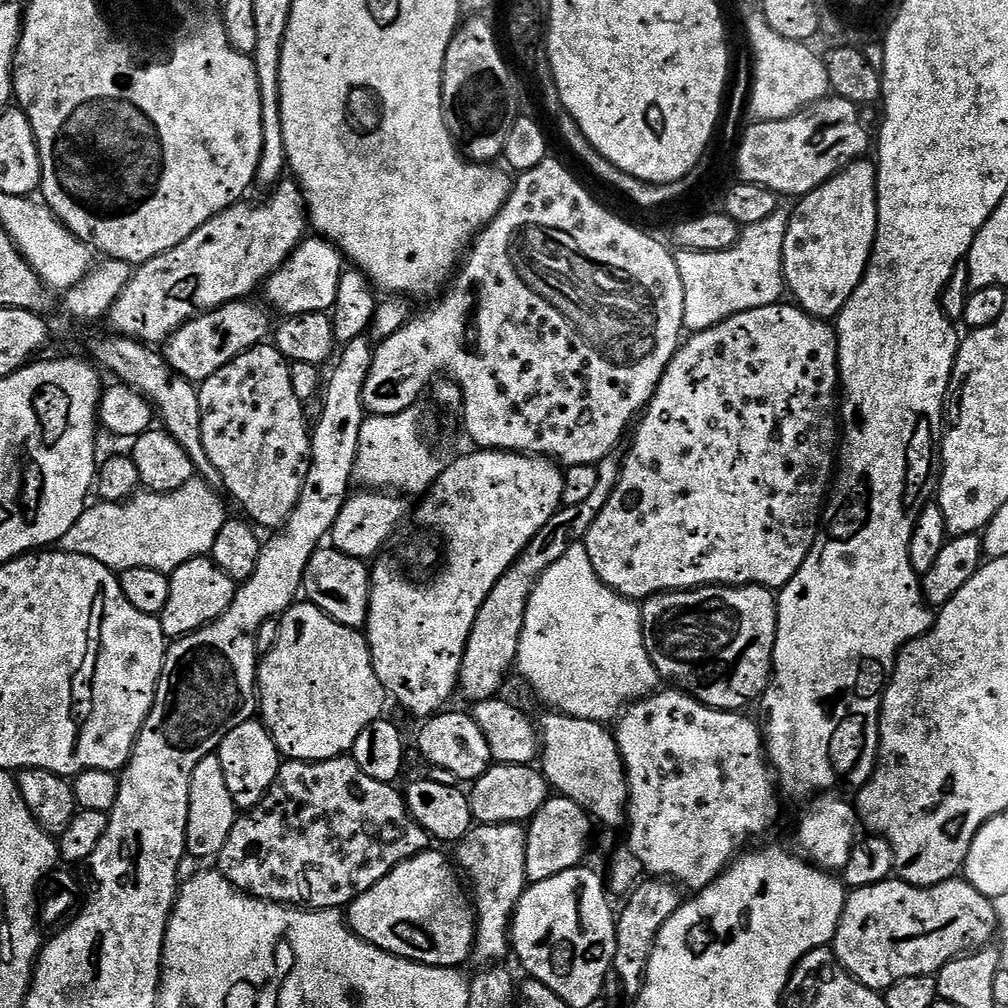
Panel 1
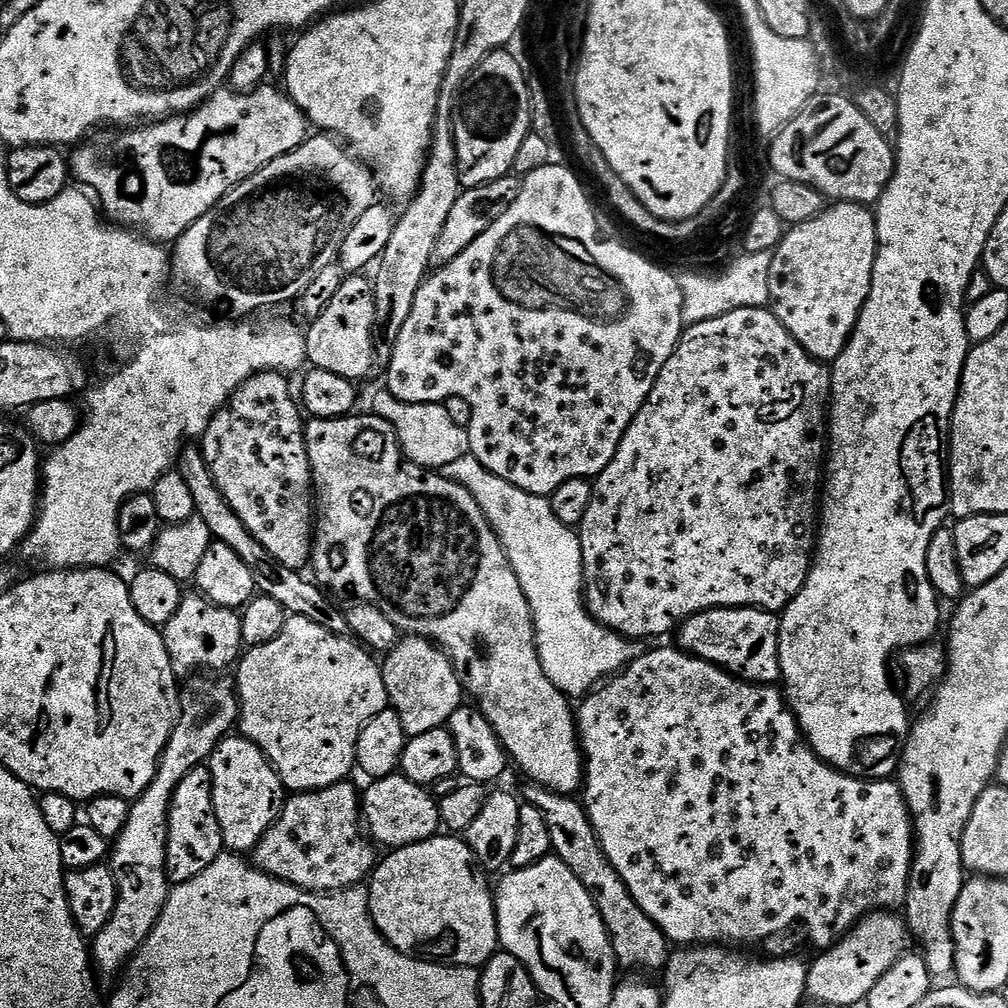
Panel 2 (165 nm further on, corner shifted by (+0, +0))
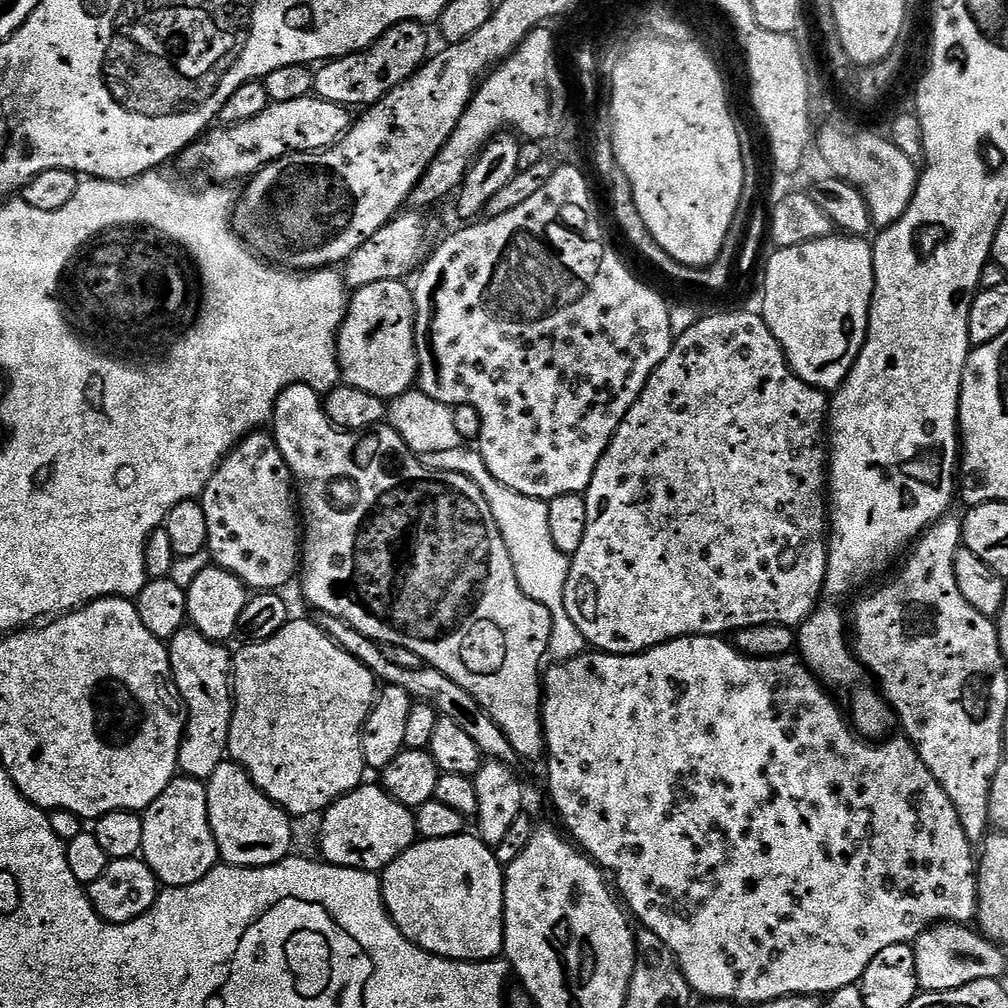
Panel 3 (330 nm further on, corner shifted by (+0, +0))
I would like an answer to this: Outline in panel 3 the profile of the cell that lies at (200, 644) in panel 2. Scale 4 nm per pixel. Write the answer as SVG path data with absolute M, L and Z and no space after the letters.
M185 626L178 630L178 634L174 634L174 638L167 641L168 657L170 658L170 666L174 674L174 682L180 691L180 698L183 707L186 709L186 727L184 730L184 740L180 743L180 762L179 771L185 776L192 776L195 780L207 781L214 774L214 770L218 770L218 766L225 763L228 756L228 735L230 734L230 726L232 725L232 709L234 707L234 656L230 651L227 652L225 645L219 640L208 640L196 628Z

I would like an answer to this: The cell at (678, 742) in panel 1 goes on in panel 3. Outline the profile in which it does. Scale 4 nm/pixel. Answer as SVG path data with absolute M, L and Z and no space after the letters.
M683 636L677 640L667 640L644 652L636 652L633 656L614 656L611 652L588 650L575 656L572 660L562 660L553 663L552 669L545 671L542 676L542 715L544 718L544 746L546 761L548 760L548 792L552 795L552 804L560 811L560 820L568 827L567 835L605 873L616 879L615 887L620 887L619 895L626 905L627 911L633 917L637 916L643 927L649 928L674 954L686 982L692 987L697 997L705 996L708 1000L729 1000L732 1004L756 1004L762 1006L771 1000L787 996L818 996L827 997L829 994L859 985L866 966L878 954L878 950L886 950L886 946L895 944L912 944L919 936L931 928L933 924L947 922L950 924L967 925L976 919L976 878L978 860L974 855L974 846L966 838L966 830L962 830L962 822L958 822L958 810L946 798L946 790L926 770L926 762L916 753L916 748L907 738L892 740L884 738L879 742L869 742L861 738L850 727L849 721L840 713L838 705L832 701L827 687L813 674L800 659L799 655L789 654L778 658L759 660L756 656L746 656L735 643L718 636Z

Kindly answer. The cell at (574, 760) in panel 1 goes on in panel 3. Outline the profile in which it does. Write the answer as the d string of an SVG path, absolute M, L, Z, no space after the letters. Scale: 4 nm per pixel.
M291 384L286 390L282 390L282 394L276 403L276 409L272 411L270 421L270 432L274 437L278 450L282 450L282 458L286 458L286 466L290 466L292 471L292 479L294 481L295 491L298 493L298 504L302 509L302 576L304 572L304 596L313 604L316 612L325 612L334 618L342 618L342 622L346 622L350 626L354 626L354 630L358 630L358 634L366 634L366 638L375 640L377 644L383 646L393 644L394 646L406 646L406 650L414 650L414 654L418 654L418 658L422 658L425 665L430 668L442 670L442 674L446 674L446 678L454 678L454 682L458 682L458 686L462 686L462 690L466 690L466 694L470 694L474 698L474 702L478 702L478 706L485 708L494 718L494 722L498 722L498 726L502 730L502 734L506 734L506 738L510 742L510 746L514 746L517 757L532 760L535 756L543 757L546 749L544 746L544 718L542 715L542 667L540 663L546 660L548 656L548 643L550 642L550 630L552 629L552 619L550 618L550 610L546 610L546 606L542 606L538 602L534 602L522 590L522 586L518 586L518 574L514 574L514 562L510 558L510 550L506 550L506 542L502 542L502 534L498 530L498 522L494 522L494 514L490 510L490 506L486 502L486 498L482 494L482 490L468 476L463 476L461 472L455 470L450 472L440 472L437 468L429 468L427 463L416 453L410 451L406 446L406 442L402 442L402 438L390 426L377 426L371 430L365 431L363 434L358 432L349 432L345 429L336 427L328 421L328 416L324 412L321 393L315 392L310 386L305 384Z

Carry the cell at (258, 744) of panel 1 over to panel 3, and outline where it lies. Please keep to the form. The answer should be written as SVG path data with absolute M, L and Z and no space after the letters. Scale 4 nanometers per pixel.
M225 762L214 770L214 774L206 781L208 785L208 813L210 826L214 830L216 845L220 851L220 860L225 864L233 864L235 868L265 868L282 862L293 851L292 824L293 817L265 794L250 778L250 774L235 762Z

